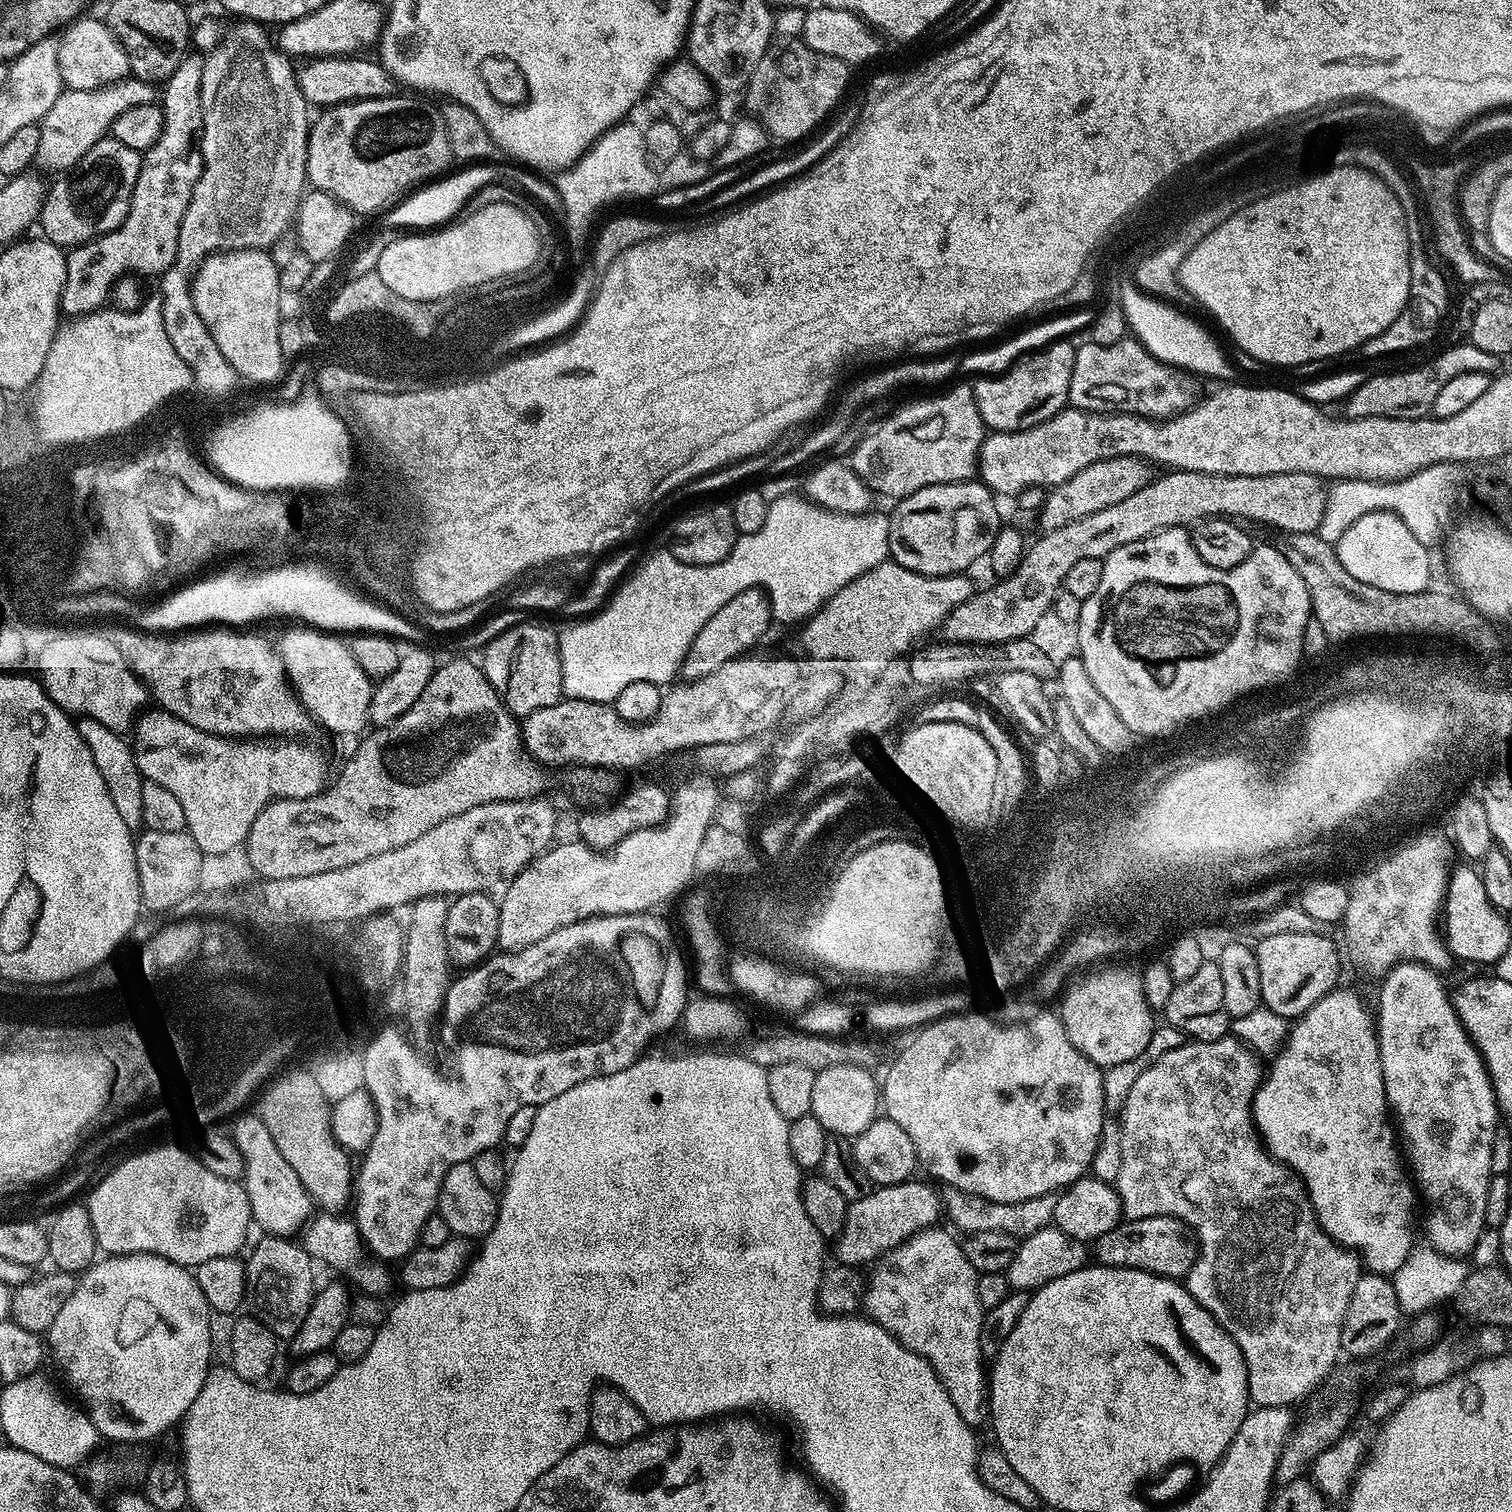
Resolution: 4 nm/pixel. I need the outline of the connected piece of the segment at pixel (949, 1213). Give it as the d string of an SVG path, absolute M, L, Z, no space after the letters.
M945 1187L942 1192L942 1208L946 1213L946 1220L953 1224L951 1227L957 1233L964 1232L965 1237L1001 1232L1023 1238L1049 1227L1055 1221L1057 1199L1057 1193L1047 1192L1038 1198L1026 1198L1022 1202L994 1202L957 1188Z

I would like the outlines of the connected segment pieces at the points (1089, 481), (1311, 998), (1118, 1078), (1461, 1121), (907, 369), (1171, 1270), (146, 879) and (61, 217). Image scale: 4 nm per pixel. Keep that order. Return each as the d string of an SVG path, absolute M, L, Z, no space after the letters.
M1119 456L1091 463L1074 478L1055 485L1047 493L1046 501L1038 512L1040 530L1043 533L1053 532L1070 522L1077 521L1078 518L1084 518L1088 514L1097 513L1108 506L1114 506L1117 502L1122 502L1125 498L1130 498L1131 494L1137 493L1152 479L1150 471L1152 468L1147 461L1132 456Z
M1286 933L1261 939L1255 945L1256 961L1258 962L1258 982L1263 1007L1274 1010L1274 1014L1285 1018L1299 1018L1306 1009L1314 1006L1337 987L1340 976L1340 952L1336 944L1325 933Z
M1167 1026L1153 1027L1150 1042L1146 1042L1146 1050L1138 1054L1138 1058L1130 1058L1130 1062L1118 1062L1118 1066L1103 1069L1102 1094L1104 1095L1104 1117L1102 1118L1102 1134L1096 1147L1090 1169L1091 1179L1101 1180L1107 1184L1115 1185L1119 1172L1122 1171L1122 1134L1120 1133L1120 1115L1126 1106L1126 1094L1130 1094L1134 1082L1142 1075L1142 1070L1154 1066L1162 1054L1170 1054L1170 1050L1178 1050L1186 1042L1185 1034L1177 1028Z
M1396 964L1389 972L1385 972L1380 984L1380 1005L1374 1008L1374 1023L1376 1025L1376 1037L1380 1043L1380 1061L1382 1062L1382 1078L1386 1086L1386 1098L1391 1115L1398 1125L1398 1136L1402 1141L1403 1151L1406 1153L1407 1163L1410 1165L1410 1176L1418 1189L1419 1195L1428 1203L1428 1221L1423 1221L1422 1228L1428 1231L1427 1243L1437 1251L1447 1254L1464 1254L1468 1252L1480 1240L1480 1231L1485 1231L1484 1211L1486 1210L1486 1198L1488 1197L1488 1181L1493 1174L1490 1168L1491 1143L1498 1125L1498 1109L1496 1096L1492 1092L1492 1079L1488 1076L1488 1070L1484 1065L1484 1059L1480 1051L1472 1042L1468 1031L1460 1024L1456 1013L1456 1005L1450 992L1444 989L1441 973L1433 968L1427 968L1424 964Z
M952 350L935 357L902 360L898 363L887 365L883 367L886 369L864 376L856 381L853 379L845 385L844 389L846 390L842 394L840 404L835 408L828 422L816 429L803 444L794 447L780 458L775 459L773 457L769 463L769 473L778 476L790 472L814 456L818 456L824 452L847 455L852 448L852 442L851 439L848 440L848 434L852 423L856 420L856 412L858 410L862 409L866 404L884 397L898 386L906 386L910 383L932 384L950 377L953 373L956 374L960 369L962 357L963 353L961 351Z
M1173 1216L1125 1219L1114 1230L1102 1234L1094 1242L1094 1260L1106 1268L1137 1268L1154 1276L1187 1277L1198 1255L1194 1233L1188 1225Z
M144 830L135 837L140 903L149 912L164 911L199 889L204 853L188 831Z
M99 140L76 165L72 180L60 180L53 188L51 185L38 221L39 227L44 227L43 239L71 250L118 227L132 205L141 159L141 153L122 146L122 142Z

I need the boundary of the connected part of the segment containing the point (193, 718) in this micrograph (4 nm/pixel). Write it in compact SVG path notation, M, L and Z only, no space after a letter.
M131 626L117 627L112 641L122 650L126 666L147 685L163 711L203 732L229 738L300 738L314 728L314 721L296 691L288 683L280 653L260 636L247 636L244 630L212 626L207 630L188 630L183 634L153 634Z

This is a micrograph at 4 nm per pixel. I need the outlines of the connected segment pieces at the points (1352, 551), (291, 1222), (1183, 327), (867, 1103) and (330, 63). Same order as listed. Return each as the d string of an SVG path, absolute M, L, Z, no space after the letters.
M1371 512L1358 518L1358 522L1351 524L1342 538L1338 538L1334 551L1336 563L1344 567L1350 578L1358 578L1358 582L1378 586L1381 590L1418 594L1428 590L1433 583L1429 545L1418 542L1410 526L1392 512Z
M252 1114L252 1116L238 1117L233 1122L232 1128L230 1128L230 1135L237 1146L237 1150L240 1151L241 1158L244 1160L242 1183L248 1195L255 1227L257 1229L260 1227L261 1233L269 1236L295 1237L295 1232L297 1231L297 1235L307 1225L314 1212L312 1198L308 1195L306 1186L302 1186L302 1178L298 1178L298 1174L294 1174L290 1162L286 1162L286 1158L282 1158L278 1146L274 1146L274 1138L270 1138L270 1130L266 1126L266 1122L262 1122L259 1115Z
M1135 286L1129 288L1124 297L1119 297L1118 303L1126 314L1129 331L1149 354L1181 371L1220 380L1216 382L1232 382L1237 379L1233 364L1215 338L1198 321L1172 308L1176 306L1171 303L1157 300Z
M830 1064L816 1072L814 1088L810 1090L810 1115L818 1120L825 1132L836 1138L855 1138L878 1116L878 1080L859 1065Z
M363 55L318 56L301 63L296 68L296 84L302 90L309 106L317 109L333 108L336 104L351 104L353 100L377 100L394 96L398 92L397 81L380 65L379 59L363 60Z

